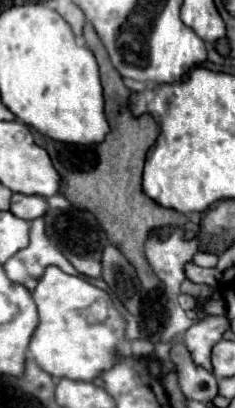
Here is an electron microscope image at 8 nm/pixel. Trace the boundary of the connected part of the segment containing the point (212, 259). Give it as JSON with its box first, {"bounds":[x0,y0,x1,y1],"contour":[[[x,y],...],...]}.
{"bounds":[193,252,217,268],"contour":[[[197,252],[197,254],[193,256],[193,262],[195,262],[197,266],[211,268],[211,266],[217,264],[217,256],[215,256],[215,254],[209,254],[209,252]]]}

